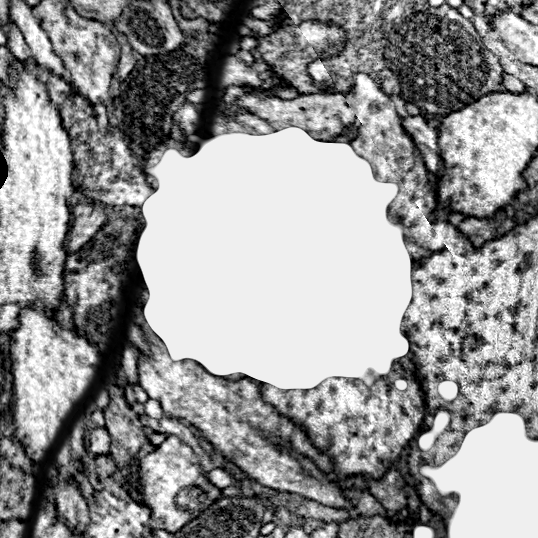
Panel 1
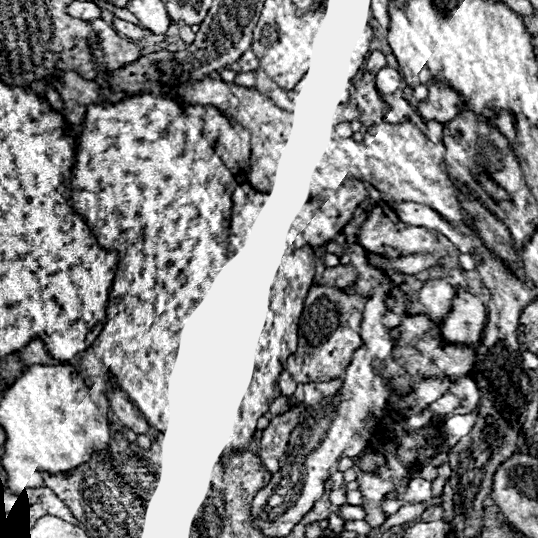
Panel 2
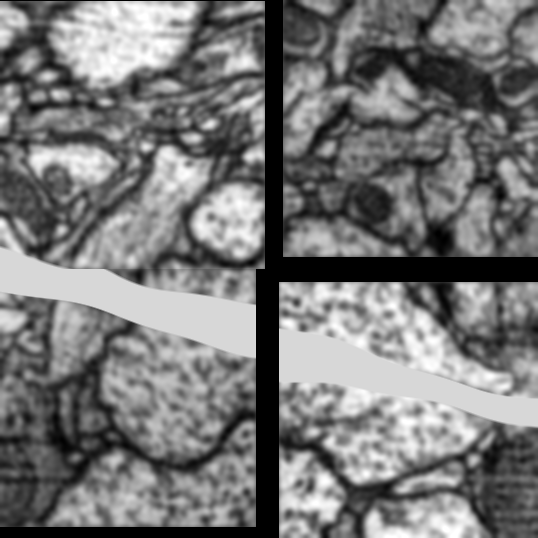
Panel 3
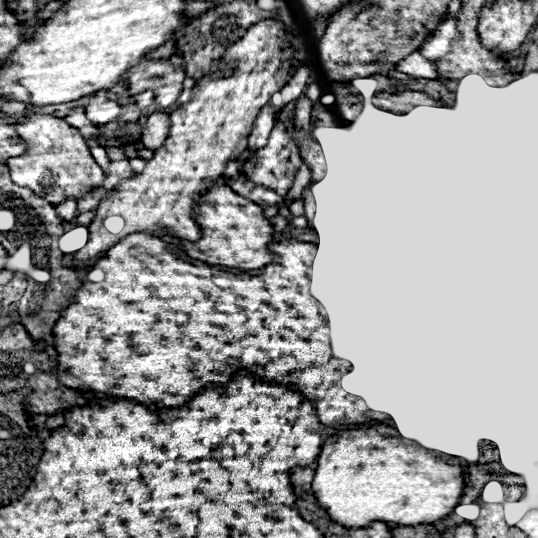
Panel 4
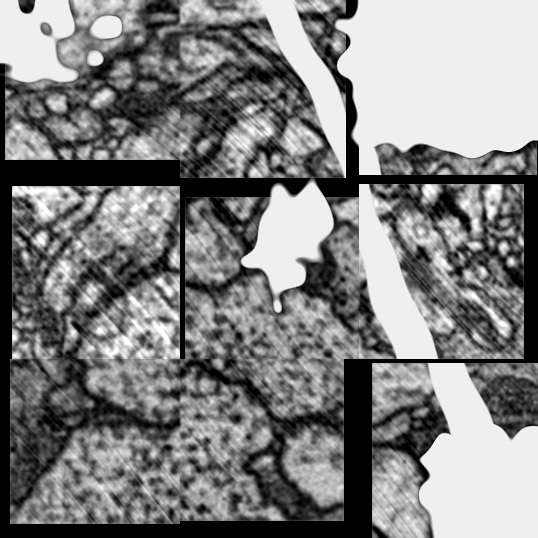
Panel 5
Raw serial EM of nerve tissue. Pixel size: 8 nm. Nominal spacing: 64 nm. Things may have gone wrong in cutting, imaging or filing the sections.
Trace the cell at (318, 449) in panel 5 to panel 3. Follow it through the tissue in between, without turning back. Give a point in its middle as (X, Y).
(439, 536)

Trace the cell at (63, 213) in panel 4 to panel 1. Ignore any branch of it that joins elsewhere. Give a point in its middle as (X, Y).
(220, 476)

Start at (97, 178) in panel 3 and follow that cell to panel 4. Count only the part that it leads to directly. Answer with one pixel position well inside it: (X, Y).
(58, 167)

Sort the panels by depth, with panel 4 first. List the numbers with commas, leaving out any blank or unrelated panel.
4, 2, 5, 1, 3

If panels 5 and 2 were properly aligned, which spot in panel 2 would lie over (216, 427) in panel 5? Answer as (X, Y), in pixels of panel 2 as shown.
(66, 301)

